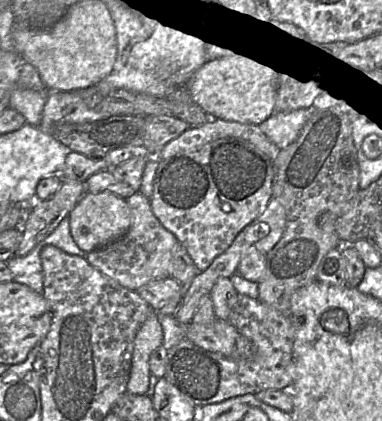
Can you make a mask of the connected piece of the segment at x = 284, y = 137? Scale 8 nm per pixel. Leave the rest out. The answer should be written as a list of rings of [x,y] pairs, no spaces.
[[[312,109],[275,111],[259,127],[280,149],[293,143],[314,113]]]

